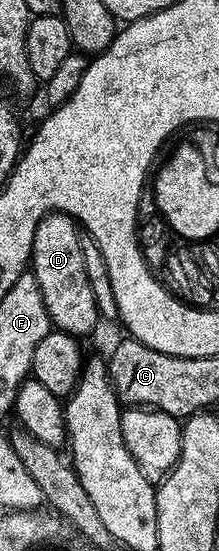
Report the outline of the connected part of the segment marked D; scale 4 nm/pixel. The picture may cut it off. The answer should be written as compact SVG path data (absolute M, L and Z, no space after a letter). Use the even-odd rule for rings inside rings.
M49 212L41 218L34 230L30 261L30 271L38 278L38 286L42 290L42 302L46 302L46 310L53 325L59 331L68 332L77 338L84 338L87 332L94 331L96 323L101 323L102 320L98 302L94 302L94 290L90 290L90 278L86 278L86 262L82 258L80 245L81 235L81 229L71 216L67 216L65 212Z

